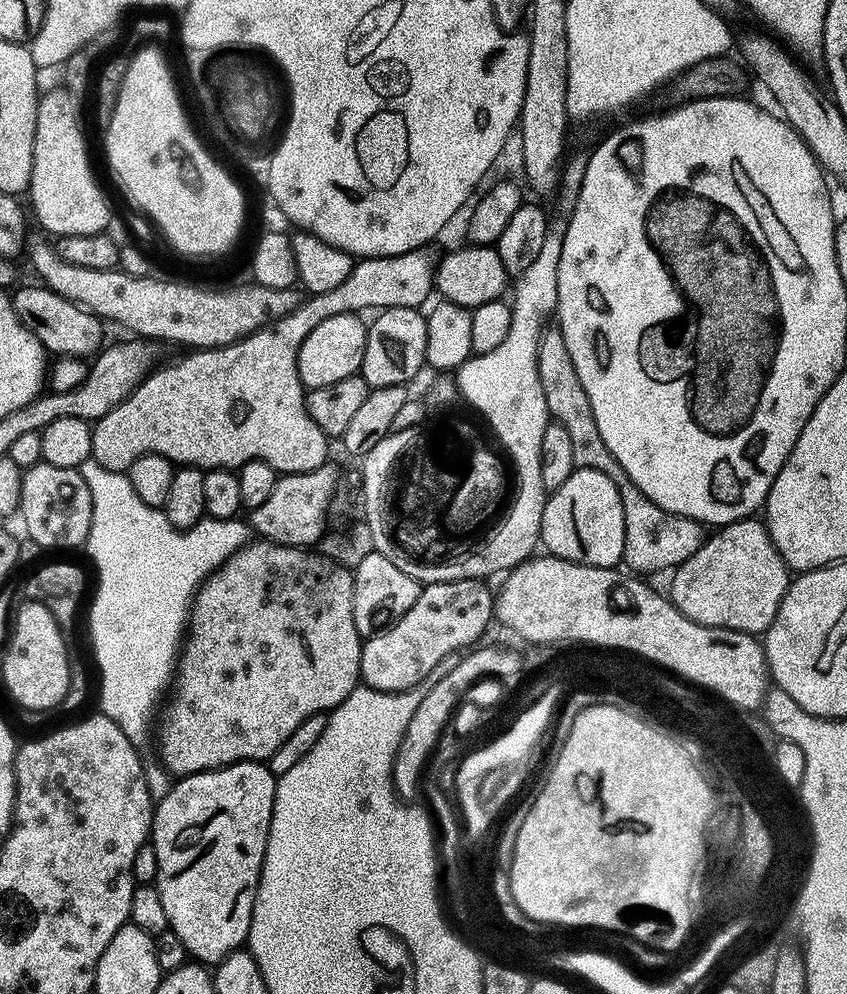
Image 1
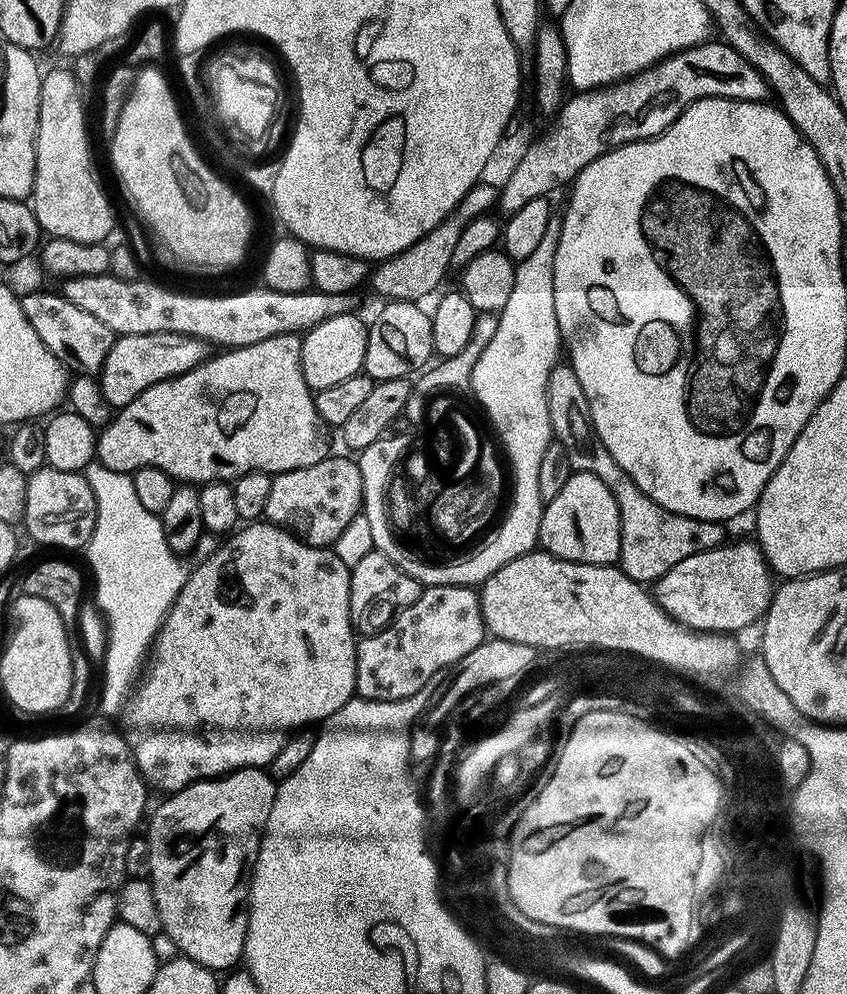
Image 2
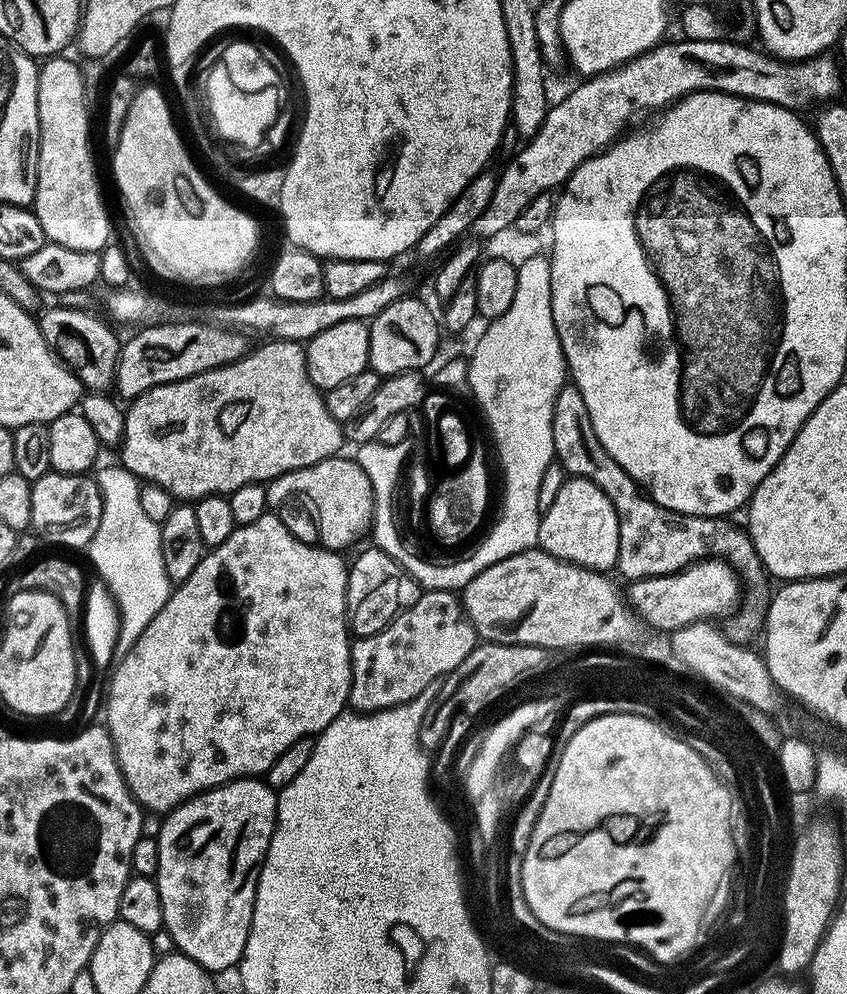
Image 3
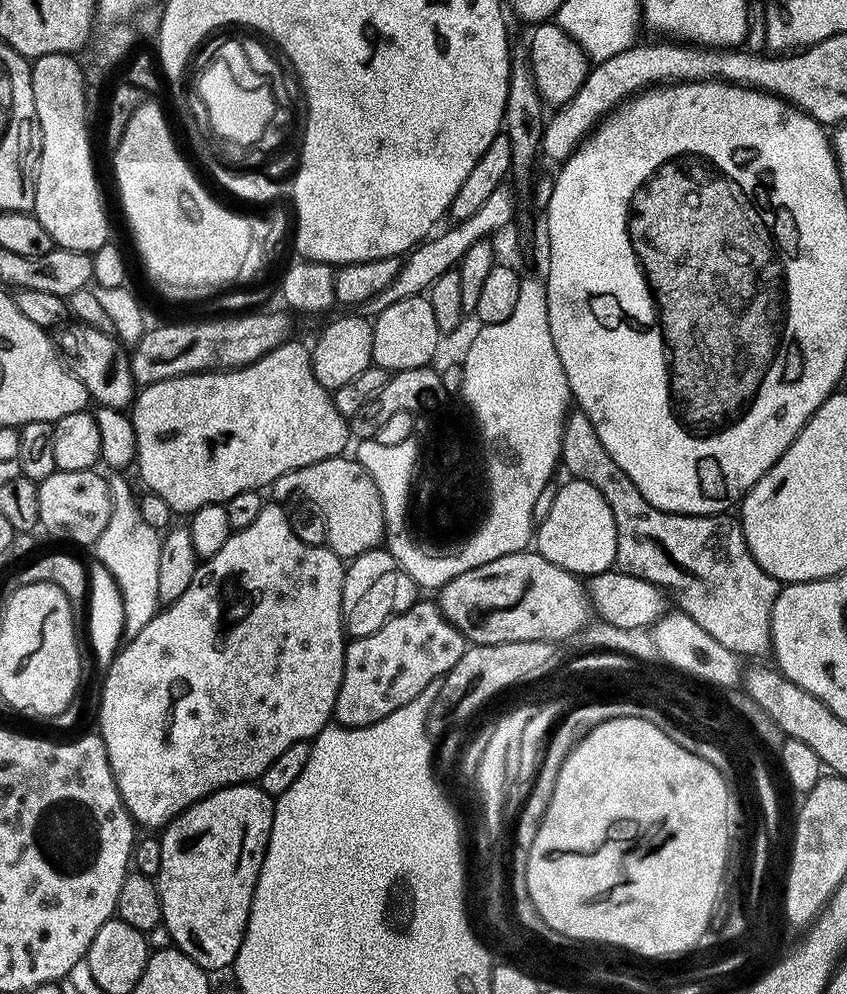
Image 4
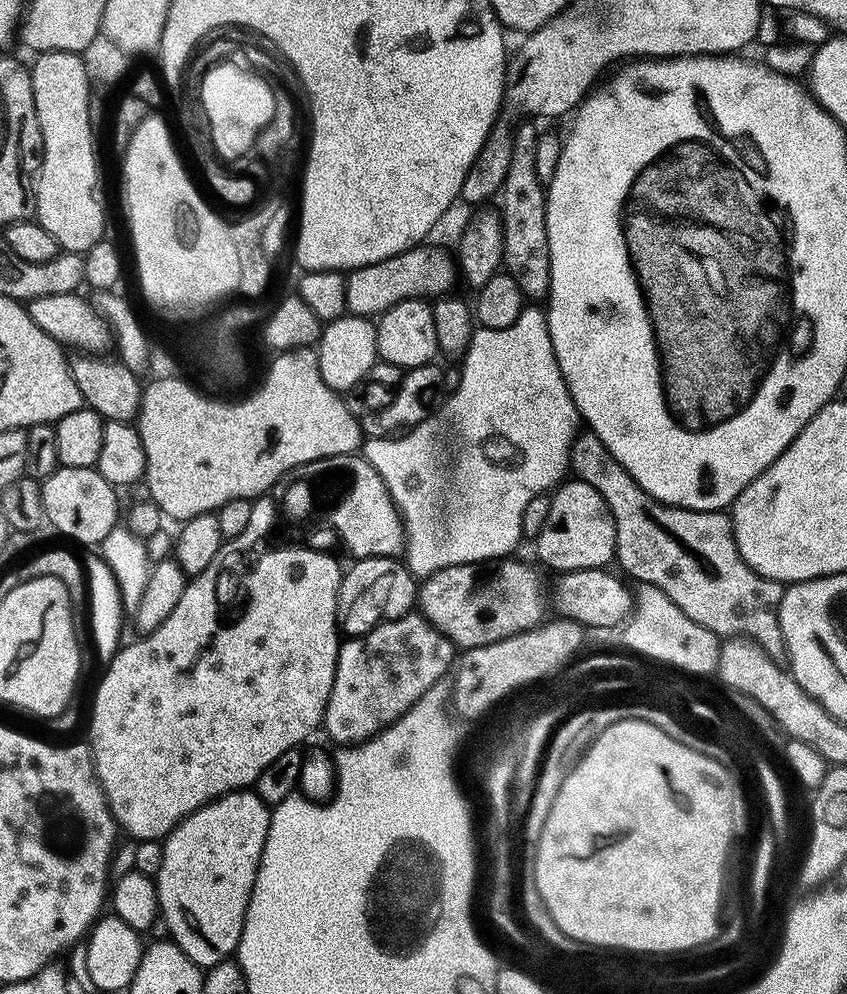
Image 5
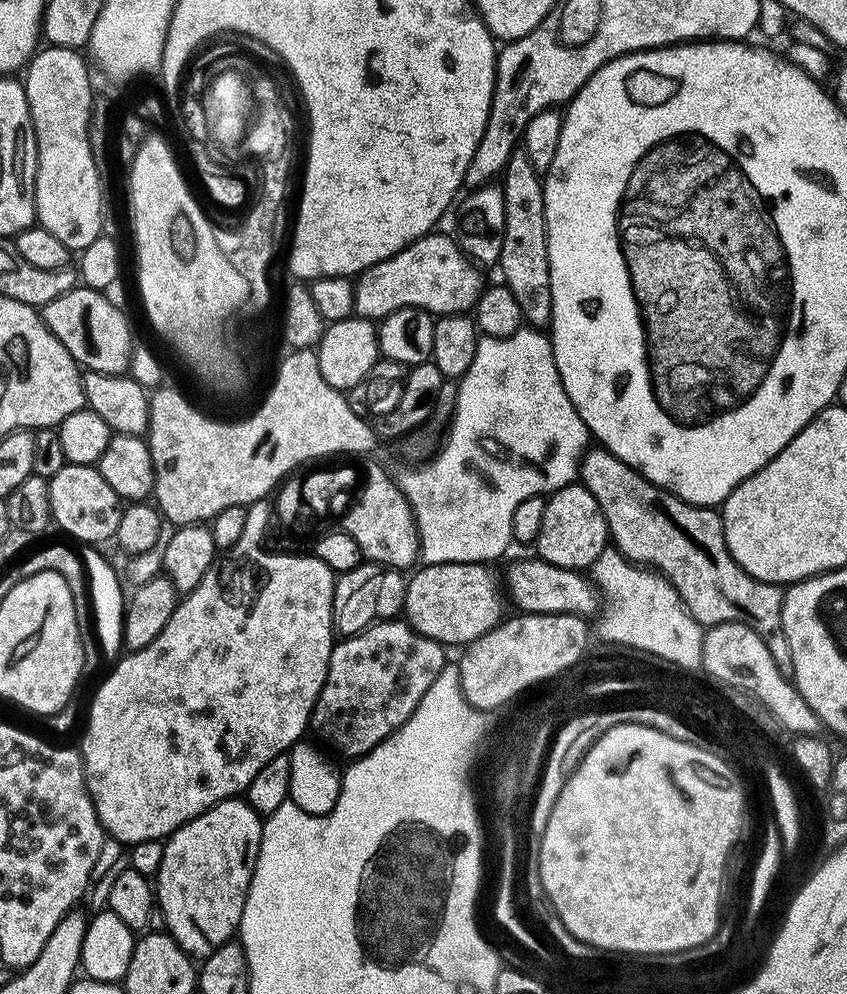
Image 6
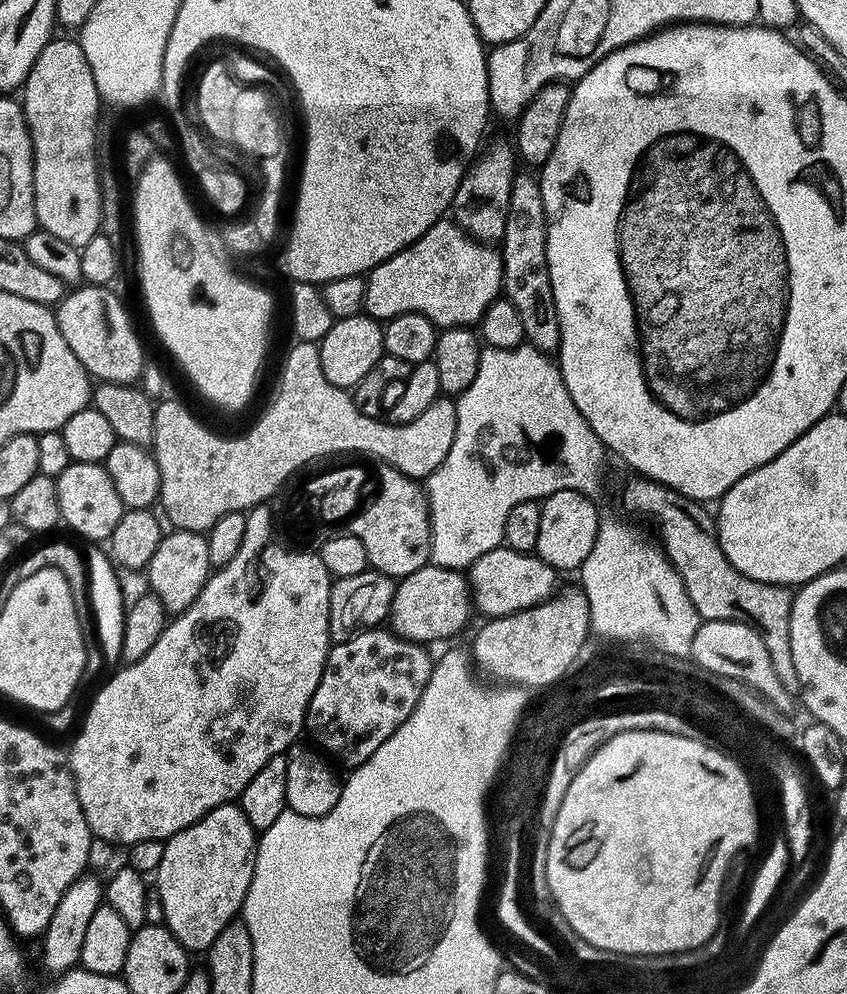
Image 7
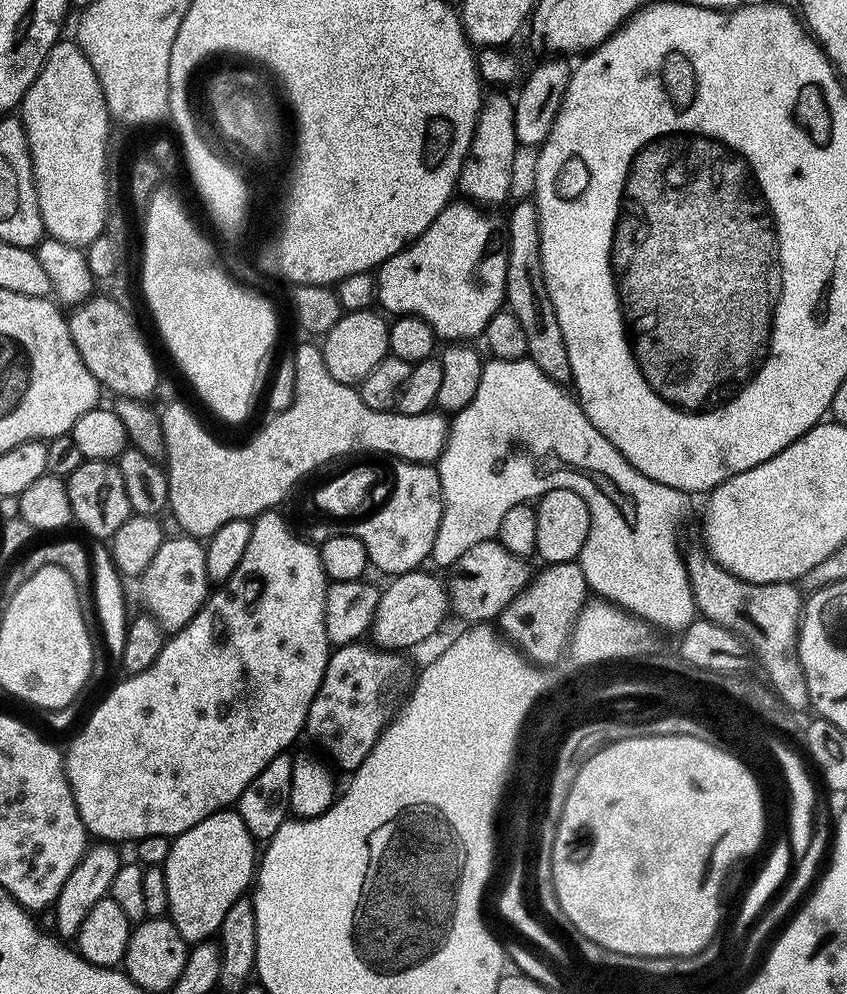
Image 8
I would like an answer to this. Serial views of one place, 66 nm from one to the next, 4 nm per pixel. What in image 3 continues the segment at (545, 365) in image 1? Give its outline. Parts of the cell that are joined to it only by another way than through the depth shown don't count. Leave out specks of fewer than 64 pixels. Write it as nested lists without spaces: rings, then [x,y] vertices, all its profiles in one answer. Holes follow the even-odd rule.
[[[571,382],[565,383],[556,399],[554,450],[556,460],[569,477],[594,482],[594,486],[598,486],[598,490],[610,498],[618,518],[616,568],[625,576],[625,581],[670,576],[702,560],[715,558],[727,561],[736,569],[743,588],[742,607],[727,621],[727,639],[737,646],[744,646],[747,640],[755,636],[757,639],[761,635],[768,614],[770,573],[758,558],[758,550],[754,550],[747,531],[722,516],[687,516],[655,504],[651,496],[641,491],[636,480],[630,478],[630,474],[626,474],[626,470],[622,470],[614,458],[610,458],[606,446],[598,442],[598,434],[594,434],[594,422],[590,422],[590,414],[586,410],[586,402],[582,402],[582,394]]]

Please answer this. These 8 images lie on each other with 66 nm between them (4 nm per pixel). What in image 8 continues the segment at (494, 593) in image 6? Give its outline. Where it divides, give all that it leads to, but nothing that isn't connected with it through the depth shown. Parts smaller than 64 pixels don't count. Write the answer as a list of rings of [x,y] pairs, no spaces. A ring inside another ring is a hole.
[[[424,571],[407,572],[387,581],[388,589],[385,587],[380,593],[370,629],[370,640],[375,647],[389,650],[412,648],[430,639],[443,626],[444,619],[450,616],[445,581]]]

